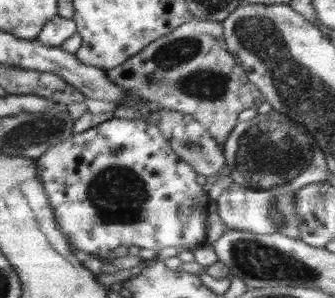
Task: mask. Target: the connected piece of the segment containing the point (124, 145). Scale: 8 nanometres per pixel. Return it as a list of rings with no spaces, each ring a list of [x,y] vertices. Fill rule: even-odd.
[[[143,118],[106,120],[49,148],[36,164],[56,213],[57,228],[84,254],[106,255],[122,244],[156,252],[170,246],[194,251],[206,243],[205,220],[211,203],[207,192],[197,184],[195,170],[173,152],[157,125]]]

